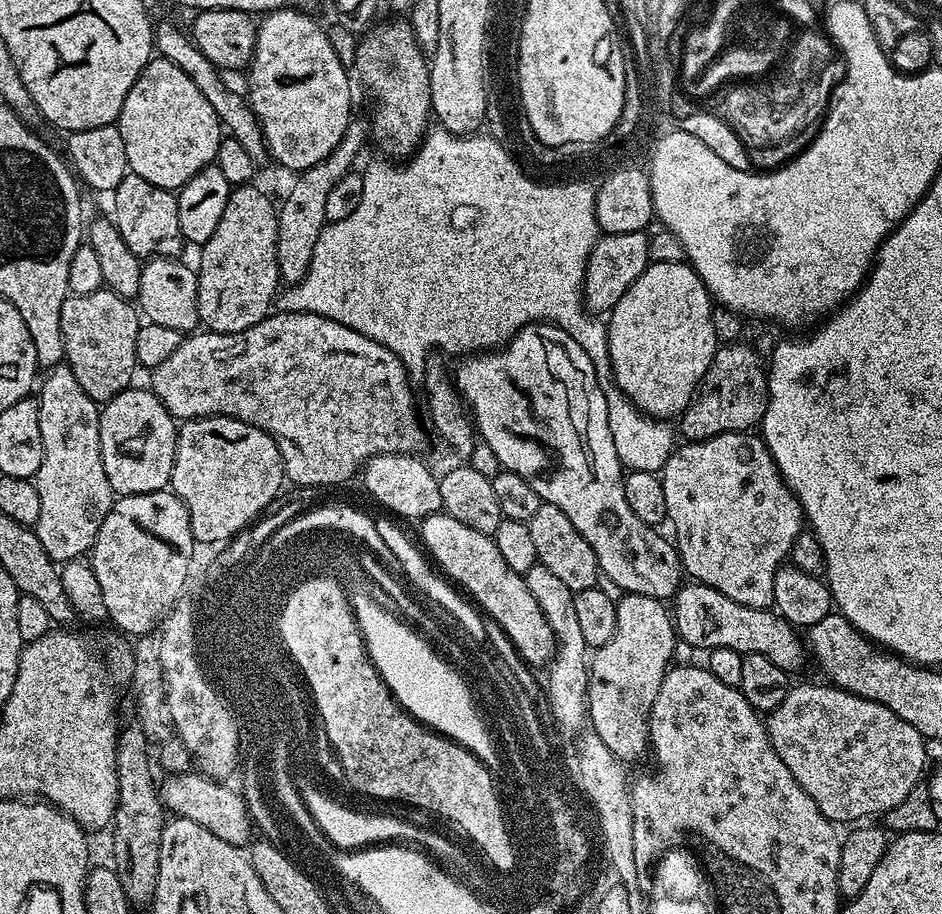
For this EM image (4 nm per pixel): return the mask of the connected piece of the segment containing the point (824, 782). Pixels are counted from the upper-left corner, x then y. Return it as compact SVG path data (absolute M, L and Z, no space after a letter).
M827 682L819 683L789 687L786 698L782 698L782 706L775 708L767 717L768 737L778 758L786 762L786 770L790 770L798 786L802 786L802 790L814 798L818 810L822 810L826 819L860 822L887 813L898 806L925 775L924 736L918 734L910 722L902 722L894 710L873 700L843 692Z

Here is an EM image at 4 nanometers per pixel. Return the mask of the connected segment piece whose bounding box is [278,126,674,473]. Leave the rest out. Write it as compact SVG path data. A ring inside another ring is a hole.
M436 126L431 129L425 135L423 144L420 145L419 148L416 149L415 152L412 153L410 159L407 162L401 163L404 164L399 168L399 163L389 162L387 159L379 158L380 160L376 160L372 165L369 166L368 169L364 172L364 185L360 188L360 201L356 204L356 209L353 210L352 213L349 214L345 220L336 220L333 219L331 222L325 223L324 229L322 230L322 234L320 235L320 241L318 242L318 246L314 246L314 258L310 262L310 270L304 276L303 280L300 281L299 284L289 287L287 289L288 293L281 295L278 300L279 307L283 309L285 312L313 312L314 314L318 314L322 318L330 318L334 322L342 322L342 326L350 326L350 330L358 330L358 334L362 334L366 338L370 338L374 342L378 342L382 346L386 346L386 350L390 350L393 354L397 356L402 362L402 366L406 371L408 371L409 377L412 378L420 378L424 375L424 359L427 356L433 355L437 350L441 353L449 354L448 352L464 352L460 354L484 354L489 350L499 349L501 346L508 343L509 340L512 339L513 336L516 335L517 332L520 331L521 328L525 328L527 324L539 324L541 322L546 324L553 324L556 328L561 328L562 330L566 330L566 334L570 334L570 338L574 338L574 342L578 342L578 346L582 346L582 350L586 350L586 358L590 358L590 362L594 366L594 370L596 371L596 377L598 378L598 382L600 383L600 389L604 392L604 397L606 398L606 422L610 426L610 438L614 438L614 450L618 450L618 458L620 459L621 465L628 472L655 472L659 473L661 469L663 469L665 462L667 462L670 457L672 457L674 451L674 443L672 444L672 432L674 436L674 428L672 428L667 419L664 418L653 418L645 414L645 412L640 411L639 408L636 407L635 404L632 403L631 400L628 399L627 394L621 388L616 385L615 380L612 379L612 363L610 362L610 346L608 345L608 329L606 327L605 321L603 319L597 318L593 315L592 312L586 310L585 300L584 300L584 275L586 274L587 268L587 260L590 258L591 251L594 250L594 246L596 244L595 239L595 224L593 223L592 217L592 194L587 189L549 189L549 191L544 191L544 188L536 188L533 187L533 184L529 184L528 180L524 178L524 176L520 175L520 172L516 171L516 168L513 167L512 161L508 159L508 156L501 152L499 148L496 147L496 144L489 143L488 140L476 140L473 135L471 136L456 136L453 132L447 132L445 128ZM456 204L465 204L468 208L473 208L476 212L484 212L484 216L488 220L492 220L492 228L480 228L476 232L476 240L472 236L456 236L456 232L452 229L452 211L455 210Z

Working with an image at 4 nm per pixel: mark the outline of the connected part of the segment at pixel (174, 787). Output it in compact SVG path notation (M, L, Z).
M189 770L177 772L167 777L168 781L159 785L160 798L165 809L179 819L198 822L198 826L206 826L210 834L218 834L222 842L230 842L236 848L244 848L249 843L248 826L250 817L245 797L239 791L227 788L224 782L217 782L199 771Z

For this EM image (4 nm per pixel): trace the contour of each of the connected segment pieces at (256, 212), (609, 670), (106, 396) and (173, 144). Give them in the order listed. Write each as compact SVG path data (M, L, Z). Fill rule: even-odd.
M233 187L218 230L199 249L198 314L200 324L209 332L239 334L250 330L250 326L262 322L273 311L278 296L276 287L282 284L278 270L278 208L256 187Z
M629 592L616 600L616 609L618 626L615 634L610 637L610 642L606 642L606 646L595 649L590 656L586 720L611 755L622 762L629 762L643 753L645 755L649 749L648 716L652 712L654 698L658 698L658 690L662 690L664 676L673 663L672 655L676 652L678 637L676 625L672 623L672 613L665 601Z
M102 287L94 294L81 296L69 295L62 302L62 338L64 339L64 359L68 369L78 378L78 386L86 390L86 394L97 402L107 402L125 392L133 383L132 375L138 372L136 363L136 347L138 346L138 330L142 323L141 313L131 299L119 296Z
M156 58L144 69L126 96L118 127L131 175L146 178L159 188L179 190L215 161L222 125L202 90L169 60Z

